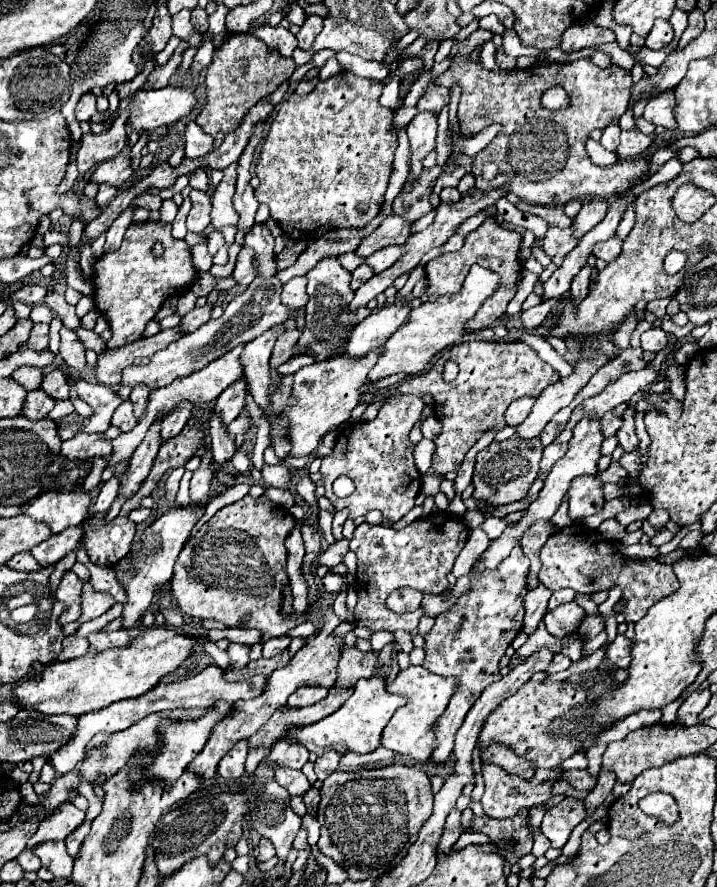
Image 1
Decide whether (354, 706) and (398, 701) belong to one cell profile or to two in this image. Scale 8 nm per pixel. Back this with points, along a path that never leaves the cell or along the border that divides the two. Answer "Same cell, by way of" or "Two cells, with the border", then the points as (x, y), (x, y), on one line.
Same cell, by way of (376, 708)

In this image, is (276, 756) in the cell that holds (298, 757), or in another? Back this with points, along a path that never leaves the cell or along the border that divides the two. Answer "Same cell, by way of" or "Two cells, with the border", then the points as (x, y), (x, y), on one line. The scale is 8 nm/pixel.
Same cell, by way of (287, 757)

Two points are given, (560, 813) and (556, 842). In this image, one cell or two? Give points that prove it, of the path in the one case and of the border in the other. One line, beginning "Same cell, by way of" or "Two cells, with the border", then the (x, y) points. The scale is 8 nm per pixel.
Same cell, by way of (561, 836)

